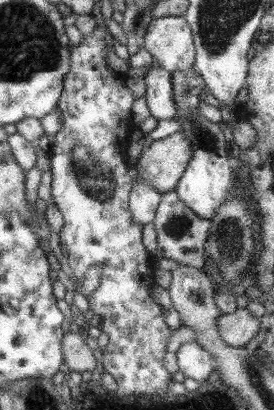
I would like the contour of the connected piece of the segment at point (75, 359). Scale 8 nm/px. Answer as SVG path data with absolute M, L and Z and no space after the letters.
M69 331L63 338L64 363L71 372L92 372L97 368L96 359L93 350L81 336L82 331Z

